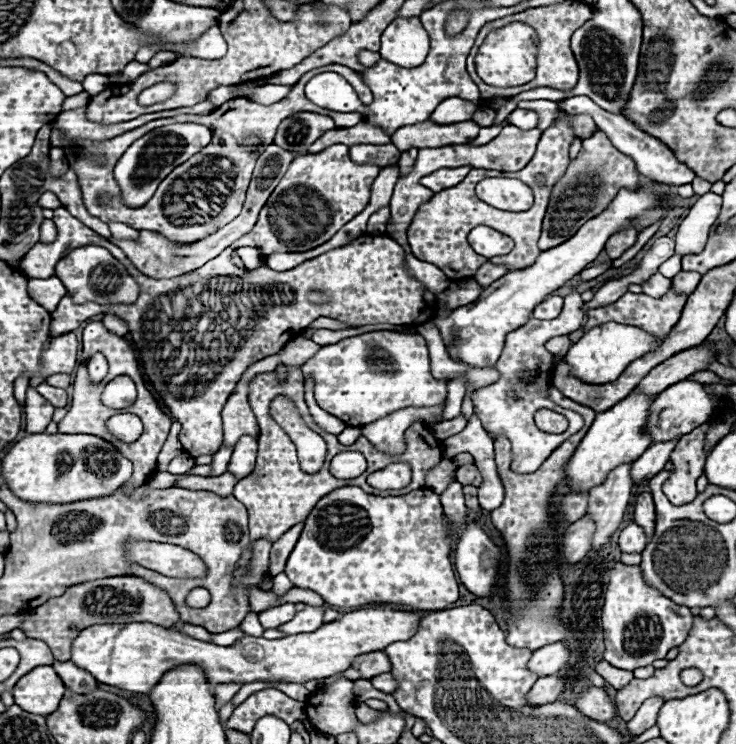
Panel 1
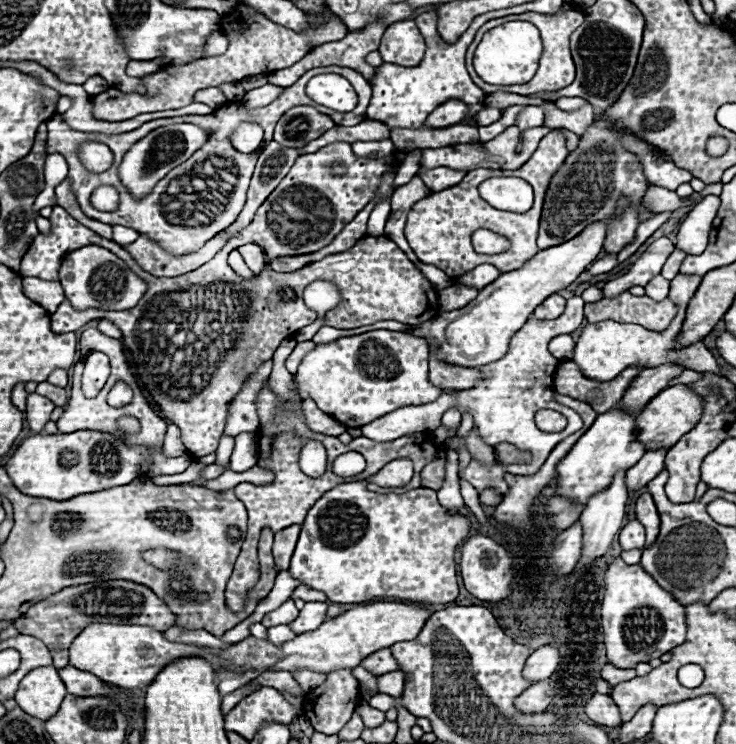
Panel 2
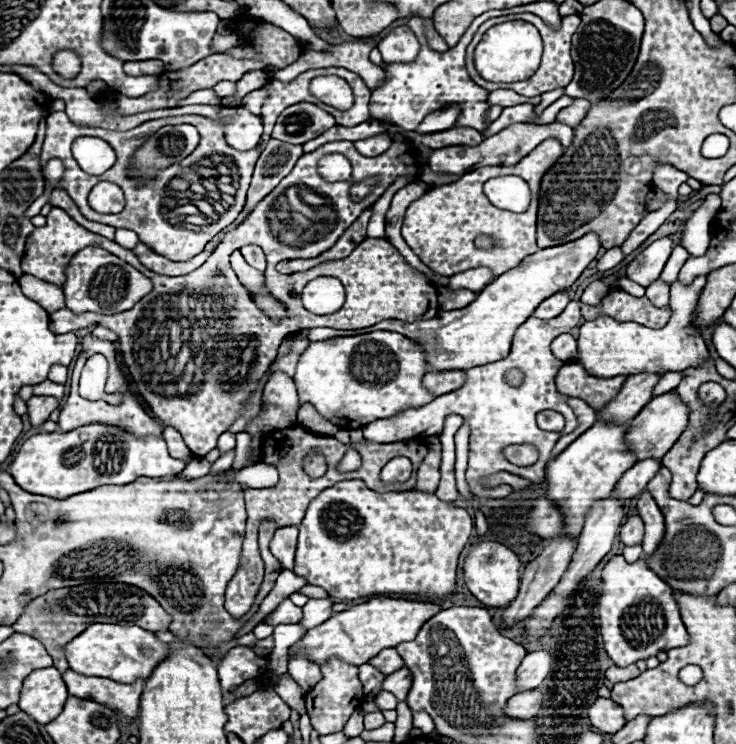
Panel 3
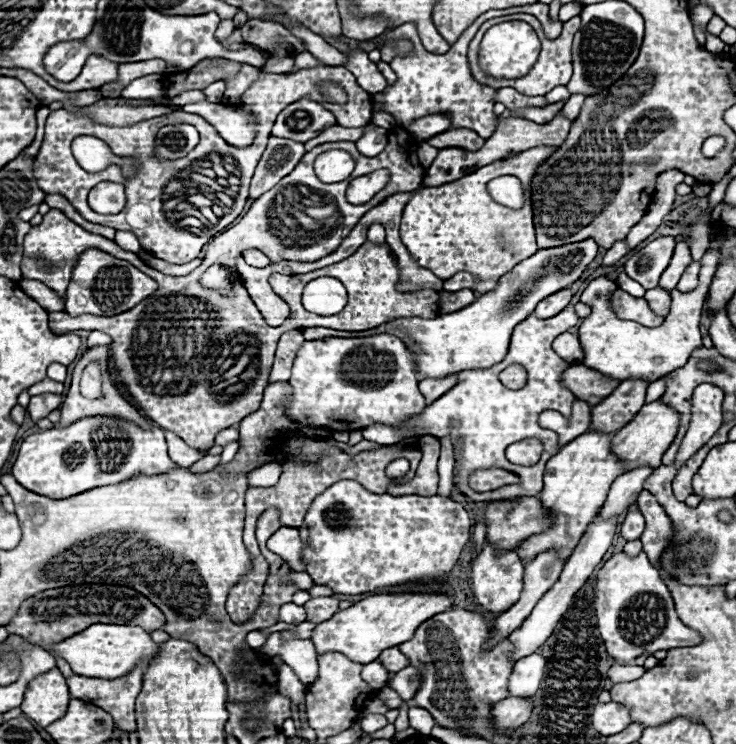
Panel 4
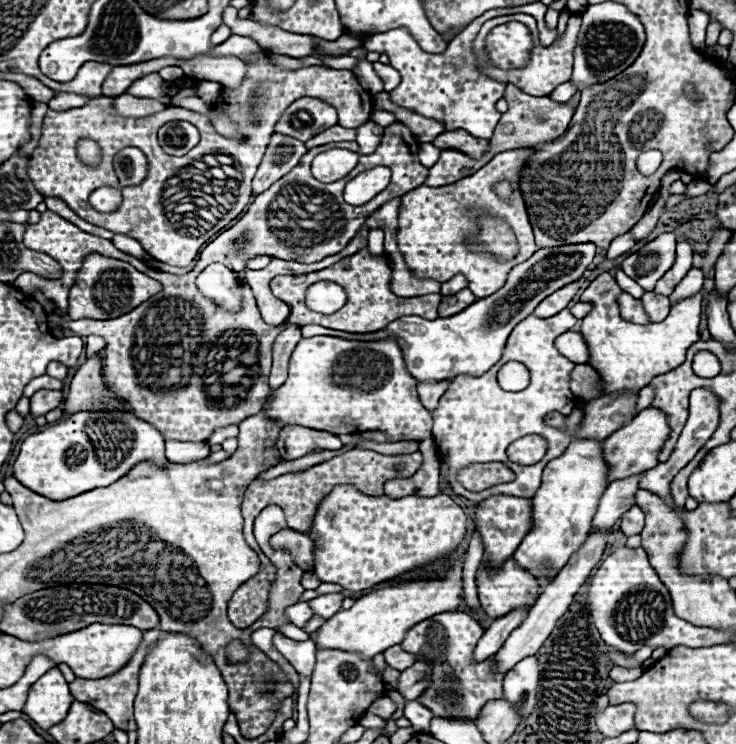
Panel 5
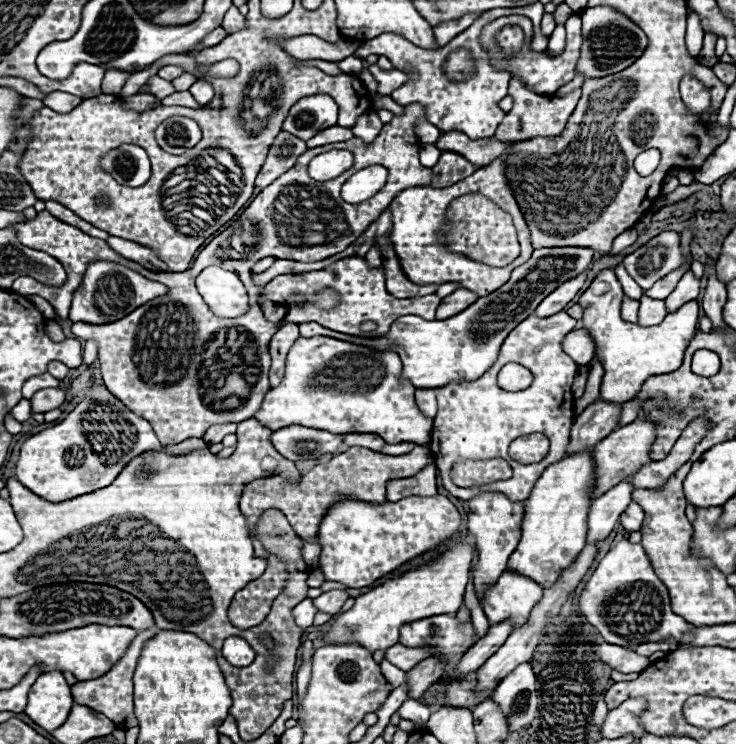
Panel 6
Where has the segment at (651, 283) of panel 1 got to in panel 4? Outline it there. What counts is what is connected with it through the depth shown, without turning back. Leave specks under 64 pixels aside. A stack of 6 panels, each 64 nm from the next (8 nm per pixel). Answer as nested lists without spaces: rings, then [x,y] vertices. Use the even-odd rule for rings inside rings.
[[[650,288],[650,290],[646,290],[646,296],[644,296],[646,300],[648,300],[648,306],[656,312],[656,314],[668,314],[668,310],[670,310],[670,292],[668,290],[664,290],[664,288]]]

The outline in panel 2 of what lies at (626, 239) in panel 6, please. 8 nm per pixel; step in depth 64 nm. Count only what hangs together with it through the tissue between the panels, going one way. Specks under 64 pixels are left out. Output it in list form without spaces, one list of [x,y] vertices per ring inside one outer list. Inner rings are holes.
[[[604,256],[604,258],[600,258],[600,260],[596,260],[590,268],[588,268],[587,272],[593,276],[599,275],[602,273],[609,272],[616,266],[618,262],[616,262],[616,256]]]

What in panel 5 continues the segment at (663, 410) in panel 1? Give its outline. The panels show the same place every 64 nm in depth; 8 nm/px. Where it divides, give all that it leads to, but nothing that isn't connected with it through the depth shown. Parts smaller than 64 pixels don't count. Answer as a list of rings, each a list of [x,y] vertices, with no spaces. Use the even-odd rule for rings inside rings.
[[[652,406],[638,412],[630,424],[622,426],[604,440],[604,458],[610,464],[610,482],[654,468],[658,464],[658,452],[662,450],[662,444],[668,438],[670,438],[670,424],[666,412]]]

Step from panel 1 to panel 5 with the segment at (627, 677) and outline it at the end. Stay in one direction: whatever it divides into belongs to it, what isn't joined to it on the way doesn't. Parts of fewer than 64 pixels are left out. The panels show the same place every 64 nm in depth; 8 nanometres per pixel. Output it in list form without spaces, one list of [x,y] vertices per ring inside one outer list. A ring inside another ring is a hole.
[[[614,666],[610,670],[610,678],[614,682],[628,682],[640,678],[644,672],[644,668],[620,668],[620,666]]]

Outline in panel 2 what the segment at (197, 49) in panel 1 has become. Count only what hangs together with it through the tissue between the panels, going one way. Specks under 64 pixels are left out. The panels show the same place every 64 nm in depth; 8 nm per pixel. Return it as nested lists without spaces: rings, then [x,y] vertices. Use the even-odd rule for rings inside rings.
[[[214,30],[208,38],[206,38],[206,44],[204,44],[204,56],[220,56],[224,54],[228,48],[228,40],[226,36],[220,32],[220,30]]]

